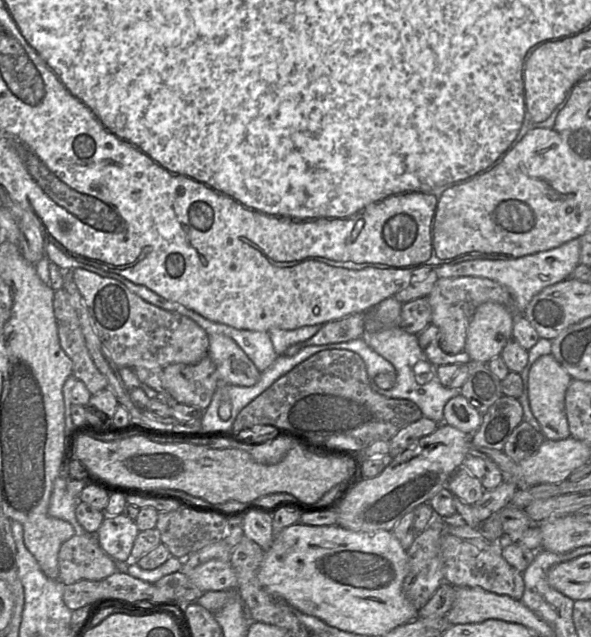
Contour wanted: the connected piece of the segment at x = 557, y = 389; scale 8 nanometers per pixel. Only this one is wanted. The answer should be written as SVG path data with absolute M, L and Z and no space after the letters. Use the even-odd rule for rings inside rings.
M552 353L539 357L531 366L528 376L529 405L546 439L562 440L571 436L565 412L565 393L571 380L572 377Z

